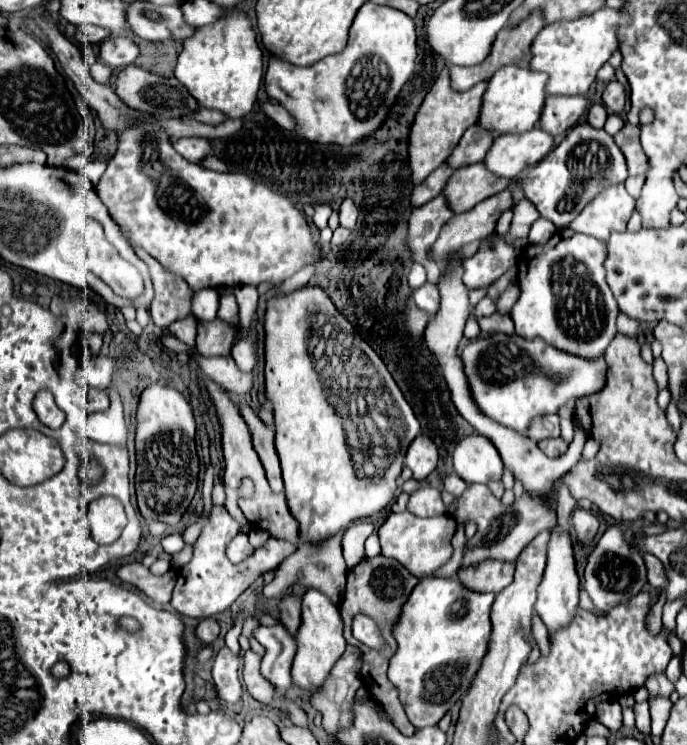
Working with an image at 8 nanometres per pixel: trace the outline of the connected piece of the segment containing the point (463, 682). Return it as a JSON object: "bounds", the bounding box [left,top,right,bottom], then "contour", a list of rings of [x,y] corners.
{"bounds":[388,576,494,728],"contour":[[[428,576],[416,584],[410,598],[402,606],[400,616],[392,628],[398,648],[390,658],[388,680],[396,686],[398,698],[414,728],[436,726],[440,718],[468,692],[468,686],[474,674],[478,672],[480,660],[488,648],[488,638],[492,632],[492,624],[490,624],[492,602],[494,602],[494,594],[476,594],[460,586],[456,578]]]}

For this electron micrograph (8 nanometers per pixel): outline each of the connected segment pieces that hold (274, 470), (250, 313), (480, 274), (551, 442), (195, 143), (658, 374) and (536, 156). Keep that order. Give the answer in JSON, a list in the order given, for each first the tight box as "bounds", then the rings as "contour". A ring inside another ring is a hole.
[{"bounds":[234,396,284,492],"contour":[[[234,396],[234,404],[240,406],[240,414],[242,414],[242,418],[244,418],[244,422],[246,422],[248,430],[250,430],[254,450],[256,450],[260,462],[264,464],[266,478],[268,478],[272,490],[282,492],[284,484],[282,484],[282,472],[280,472],[278,454],[276,454],[276,448],[274,448],[274,430],[270,430],[268,426],[262,424],[258,414],[252,410],[252,406],[246,400]]]},{"bounds":[232,284,258,330],"contour":[[[244,284],[244,286],[232,288],[232,294],[236,296],[236,302],[240,306],[240,326],[242,330],[246,330],[254,322],[254,314],[258,306],[258,290],[252,284]]]},{"bounds":[464,240,518,290],"contour":[[[502,240],[482,244],[482,248],[464,260],[464,286],[468,290],[488,288],[496,282],[510,266],[518,262],[518,252]]]},{"bounds":[538,438,568,458],"contour":[[[546,438],[546,440],[540,440],[538,446],[540,446],[540,450],[542,450],[548,458],[558,458],[558,456],[562,456],[562,454],[566,452],[566,448],[568,448],[568,444],[566,444],[562,438]]]},{"bounds":[174,138,210,164],"contour":[[[180,138],[174,140],[174,148],[188,162],[200,164],[210,154],[210,142],[206,138]]]},{"bounds":[652,358,668,388],"contour":[[[656,358],[652,366],[654,366],[654,378],[658,382],[658,388],[666,388],[668,386],[668,372],[664,360]]]},{"bounds":[482,130,554,178],"contour":[[[528,130],[524,134],[504,134],[494,140],[486,158],[482,160],[486,170],[502,178],[516,178],[528,166],[540,162],[554,146],[554,138],[540,130]]]}]

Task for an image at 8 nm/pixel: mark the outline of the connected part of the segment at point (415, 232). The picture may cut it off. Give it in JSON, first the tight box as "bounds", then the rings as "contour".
{"bounds":[408,196,452,282],"contour":[[[436,196],[412,210],[408,218],[408,248],[412,252],[412,260],[420,262],[428,272],[428,282],[436,282],[442,264],[430,258],[432,242],[436,242],[440,228],[452,218],[450,208],[446,206],[444,196]]]}

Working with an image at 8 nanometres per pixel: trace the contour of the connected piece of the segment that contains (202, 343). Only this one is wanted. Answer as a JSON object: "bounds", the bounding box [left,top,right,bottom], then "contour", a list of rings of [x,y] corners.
{"bounds":[196,318,234,357],"contour":[[[218,318],[212,322],[198,322],[196,350],[205,357],[228,356],[231,354],[234,338],[234,330]]]}

